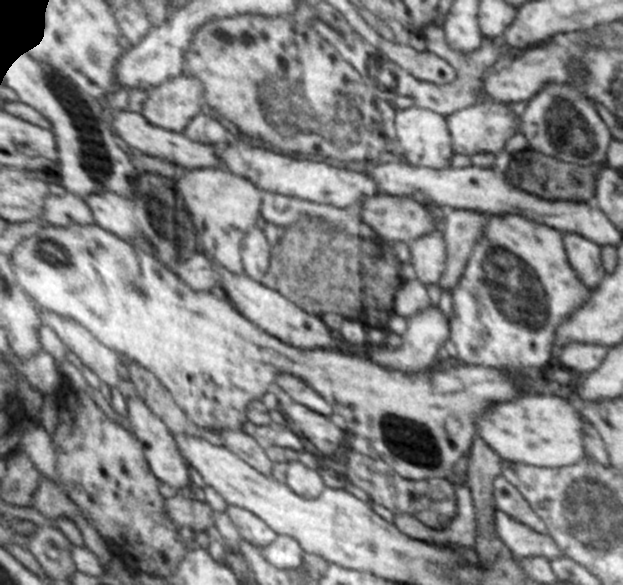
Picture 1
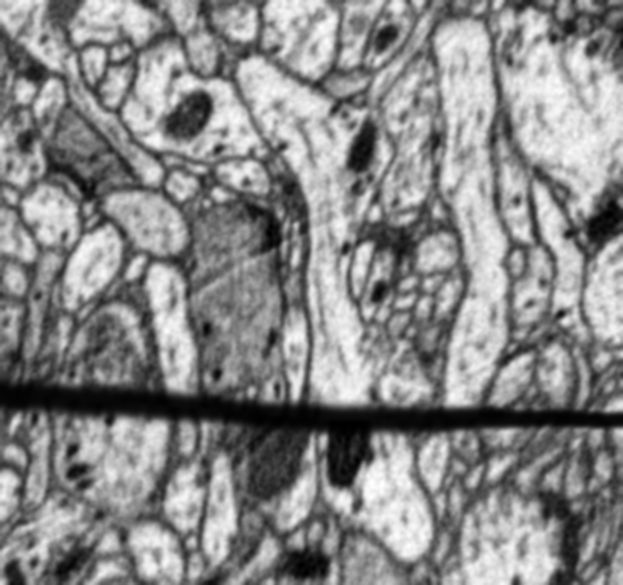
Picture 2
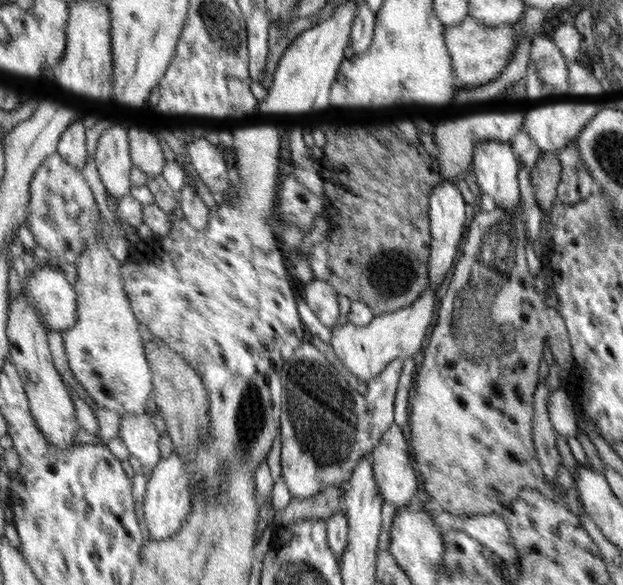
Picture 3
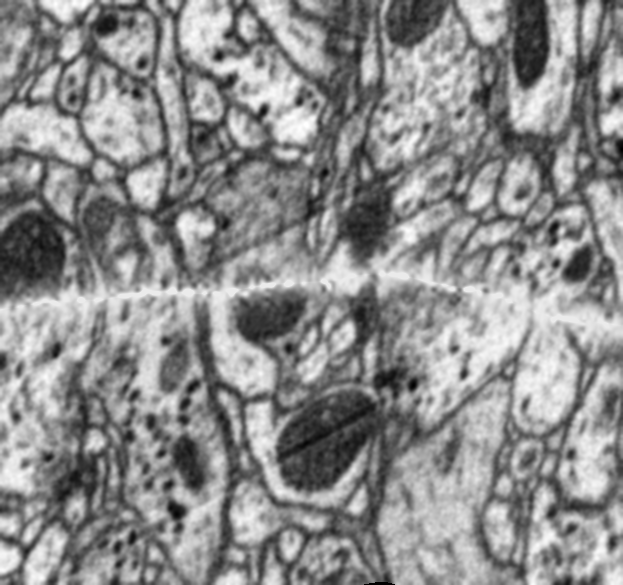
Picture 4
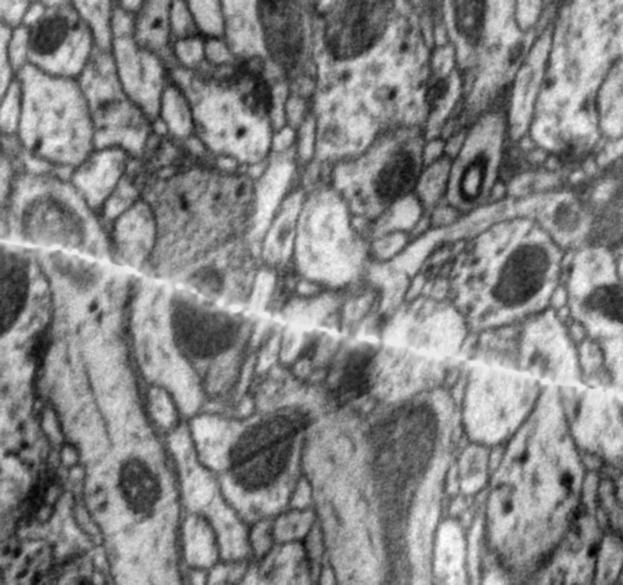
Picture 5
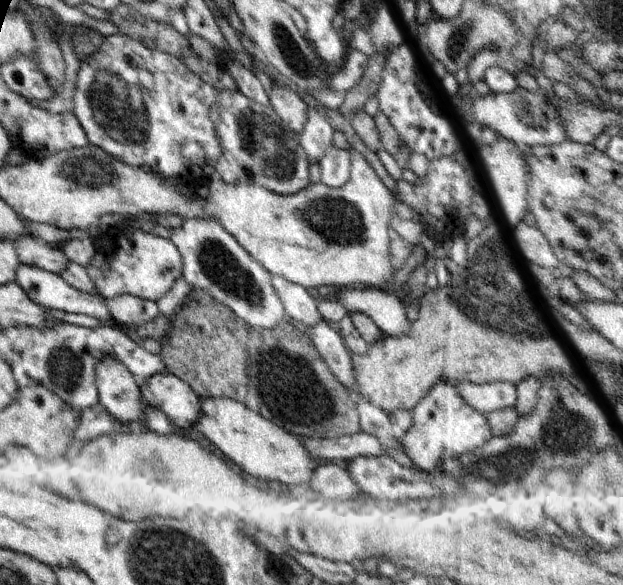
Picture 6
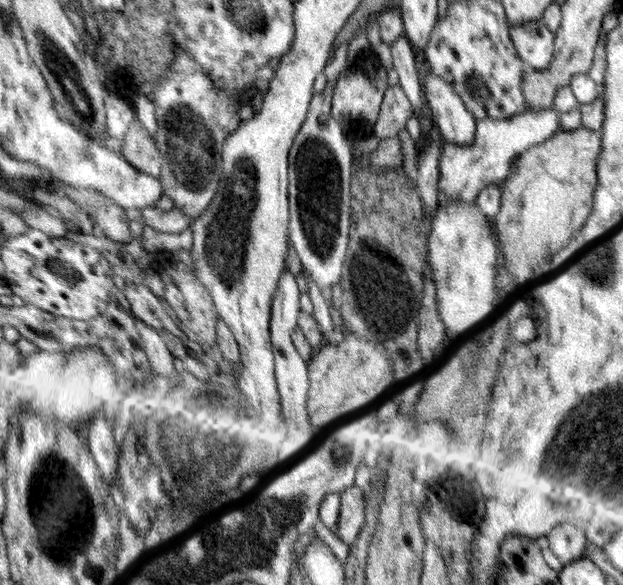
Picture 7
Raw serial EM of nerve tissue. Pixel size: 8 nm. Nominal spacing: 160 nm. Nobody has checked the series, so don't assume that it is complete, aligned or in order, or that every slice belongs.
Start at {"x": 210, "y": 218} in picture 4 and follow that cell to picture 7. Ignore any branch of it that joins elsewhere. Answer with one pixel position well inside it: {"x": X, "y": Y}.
{"x": 463, "y": 170}

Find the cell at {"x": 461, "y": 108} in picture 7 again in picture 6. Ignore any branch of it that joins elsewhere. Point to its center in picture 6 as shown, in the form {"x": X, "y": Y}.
{"x": 119, "y": 392}

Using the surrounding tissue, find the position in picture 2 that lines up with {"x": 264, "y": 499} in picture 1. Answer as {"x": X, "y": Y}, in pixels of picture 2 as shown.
{"x": 481, "y": 288}

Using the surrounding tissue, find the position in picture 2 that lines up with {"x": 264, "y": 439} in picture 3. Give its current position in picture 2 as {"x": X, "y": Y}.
{"x": 331, "y": 458}

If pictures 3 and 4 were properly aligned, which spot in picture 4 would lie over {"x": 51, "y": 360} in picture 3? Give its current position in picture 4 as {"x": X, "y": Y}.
{"x": 587, "y": 377}

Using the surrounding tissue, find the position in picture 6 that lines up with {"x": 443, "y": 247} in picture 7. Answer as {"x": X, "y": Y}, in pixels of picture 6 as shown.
{"x": 214, "y": 412}

